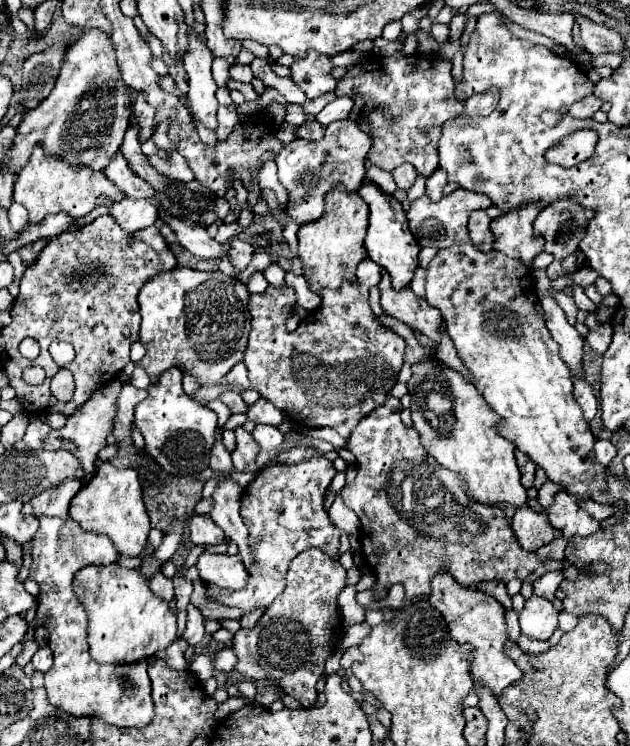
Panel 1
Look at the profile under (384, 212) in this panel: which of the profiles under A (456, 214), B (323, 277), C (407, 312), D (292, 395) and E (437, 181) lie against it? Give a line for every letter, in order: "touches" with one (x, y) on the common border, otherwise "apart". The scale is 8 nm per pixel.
A: touches (411, 231)
B: touches (367, 224)
C: touches (391, 280)
D: touches (375, 262)
E: apart

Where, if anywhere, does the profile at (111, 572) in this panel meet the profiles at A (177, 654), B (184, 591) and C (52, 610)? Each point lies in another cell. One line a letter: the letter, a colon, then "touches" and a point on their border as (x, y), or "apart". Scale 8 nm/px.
A: touches (165, 649)
B: touches (176, 624)
C: touches (87, 619)

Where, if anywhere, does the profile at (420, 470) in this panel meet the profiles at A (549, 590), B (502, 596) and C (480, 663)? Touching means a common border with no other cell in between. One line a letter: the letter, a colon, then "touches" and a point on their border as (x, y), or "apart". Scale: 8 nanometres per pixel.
A: touches (546, 573)
B: touches (489, 580)
C: touches (451, 575)

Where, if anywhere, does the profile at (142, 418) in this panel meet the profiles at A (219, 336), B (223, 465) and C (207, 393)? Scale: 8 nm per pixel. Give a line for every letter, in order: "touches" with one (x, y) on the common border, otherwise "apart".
A: touches (165, 371)
B: touches (209, 454)
C: touches (198, 401)

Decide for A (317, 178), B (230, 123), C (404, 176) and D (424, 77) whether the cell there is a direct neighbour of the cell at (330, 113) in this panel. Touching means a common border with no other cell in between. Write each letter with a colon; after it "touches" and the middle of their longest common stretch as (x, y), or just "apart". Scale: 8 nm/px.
A: touches (336, 120)
B: apart
C: apart
D: touches (345, 96)

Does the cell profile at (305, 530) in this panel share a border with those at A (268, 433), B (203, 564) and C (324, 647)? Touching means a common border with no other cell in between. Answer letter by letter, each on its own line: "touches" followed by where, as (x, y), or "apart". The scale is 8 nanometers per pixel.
A: touches (266, 467)
B: touches (229, 588)
C: touches (293, 560)

